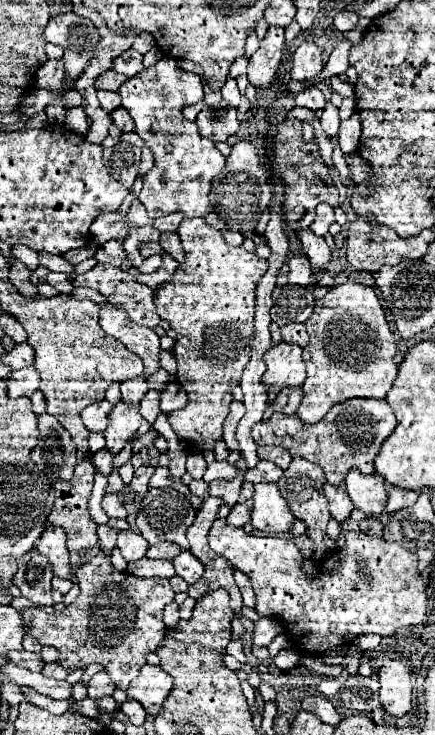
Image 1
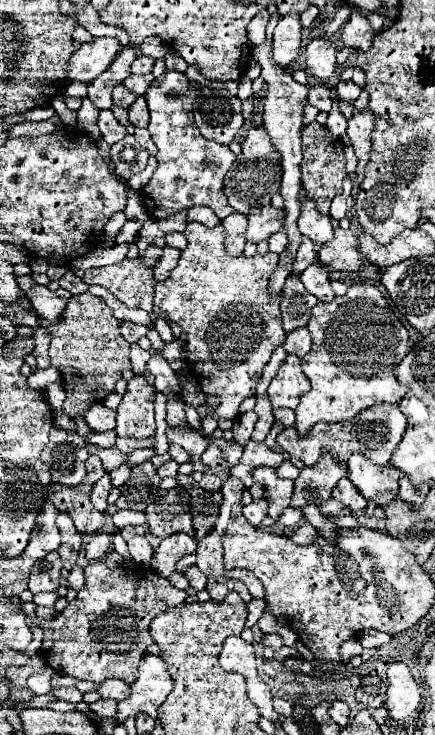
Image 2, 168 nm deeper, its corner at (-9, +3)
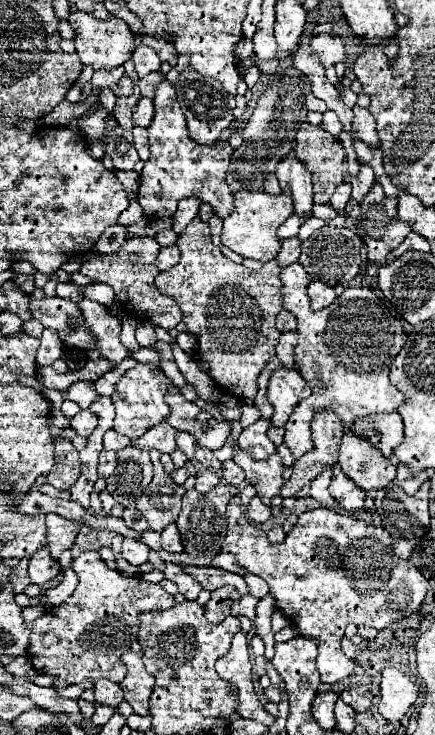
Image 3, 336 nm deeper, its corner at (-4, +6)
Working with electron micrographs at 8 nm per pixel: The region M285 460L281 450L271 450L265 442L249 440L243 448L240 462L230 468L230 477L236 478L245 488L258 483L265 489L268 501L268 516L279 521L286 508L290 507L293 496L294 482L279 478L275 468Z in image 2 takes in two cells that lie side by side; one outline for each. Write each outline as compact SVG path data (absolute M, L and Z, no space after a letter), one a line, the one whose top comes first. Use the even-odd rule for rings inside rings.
M249 440L243 448L240 462L230 468L230 477L236 478L245 488L254 485L252 471L261 467L278 468L285 460L281 450L271 450L265 442L259 443Z
M261 467L252 471L254 483L265 489L265 499L268 501L268 516L279 521L286 508L290 507L293 496L294 482L290 479L279 478L275 467Z

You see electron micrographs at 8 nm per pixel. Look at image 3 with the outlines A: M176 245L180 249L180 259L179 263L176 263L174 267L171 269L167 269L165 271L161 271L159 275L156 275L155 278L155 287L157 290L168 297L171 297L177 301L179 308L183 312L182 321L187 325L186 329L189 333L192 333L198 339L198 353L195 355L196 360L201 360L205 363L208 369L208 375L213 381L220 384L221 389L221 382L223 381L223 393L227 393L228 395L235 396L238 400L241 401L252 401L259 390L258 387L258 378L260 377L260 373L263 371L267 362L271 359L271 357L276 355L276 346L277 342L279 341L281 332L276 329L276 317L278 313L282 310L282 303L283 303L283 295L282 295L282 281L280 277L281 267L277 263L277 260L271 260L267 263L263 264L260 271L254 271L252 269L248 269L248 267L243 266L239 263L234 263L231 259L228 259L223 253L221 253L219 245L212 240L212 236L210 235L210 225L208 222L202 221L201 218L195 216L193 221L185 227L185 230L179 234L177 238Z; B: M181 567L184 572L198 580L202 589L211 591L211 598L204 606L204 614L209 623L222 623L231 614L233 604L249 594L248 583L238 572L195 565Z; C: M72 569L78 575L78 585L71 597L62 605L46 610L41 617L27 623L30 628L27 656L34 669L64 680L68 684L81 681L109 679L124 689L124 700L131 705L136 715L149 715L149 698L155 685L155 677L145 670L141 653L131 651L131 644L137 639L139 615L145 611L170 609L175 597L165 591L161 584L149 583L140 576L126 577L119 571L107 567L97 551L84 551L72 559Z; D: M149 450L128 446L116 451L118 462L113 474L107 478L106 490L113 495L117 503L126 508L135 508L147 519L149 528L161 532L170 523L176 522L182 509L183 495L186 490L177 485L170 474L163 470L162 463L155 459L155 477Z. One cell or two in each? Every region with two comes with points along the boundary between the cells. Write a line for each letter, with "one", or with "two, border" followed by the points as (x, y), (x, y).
A: one
B: two, border (211, 591), (219, 586), (231, 585), (241, 596)
C: two, border (130, 650), (121, 657), (126, 672), (120, 684)
D: two, border (153, 477), (134, 502), (134, 507)

